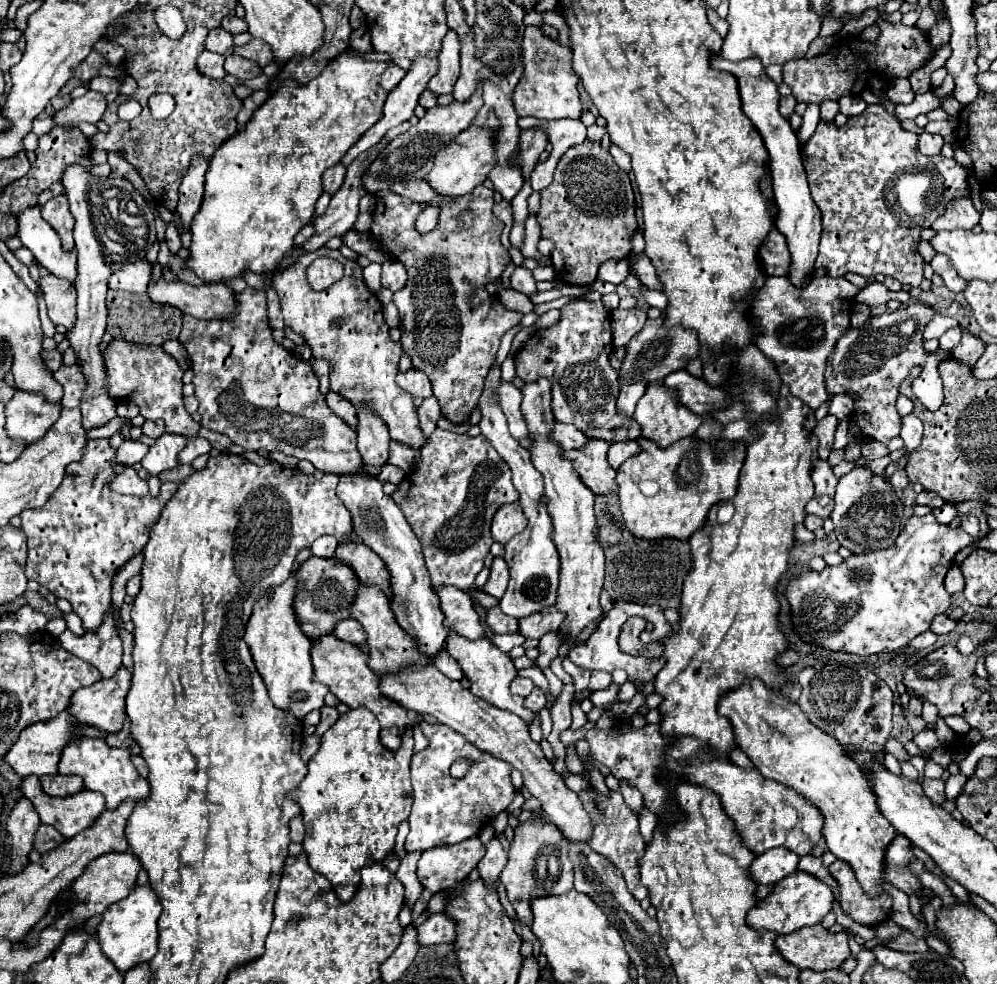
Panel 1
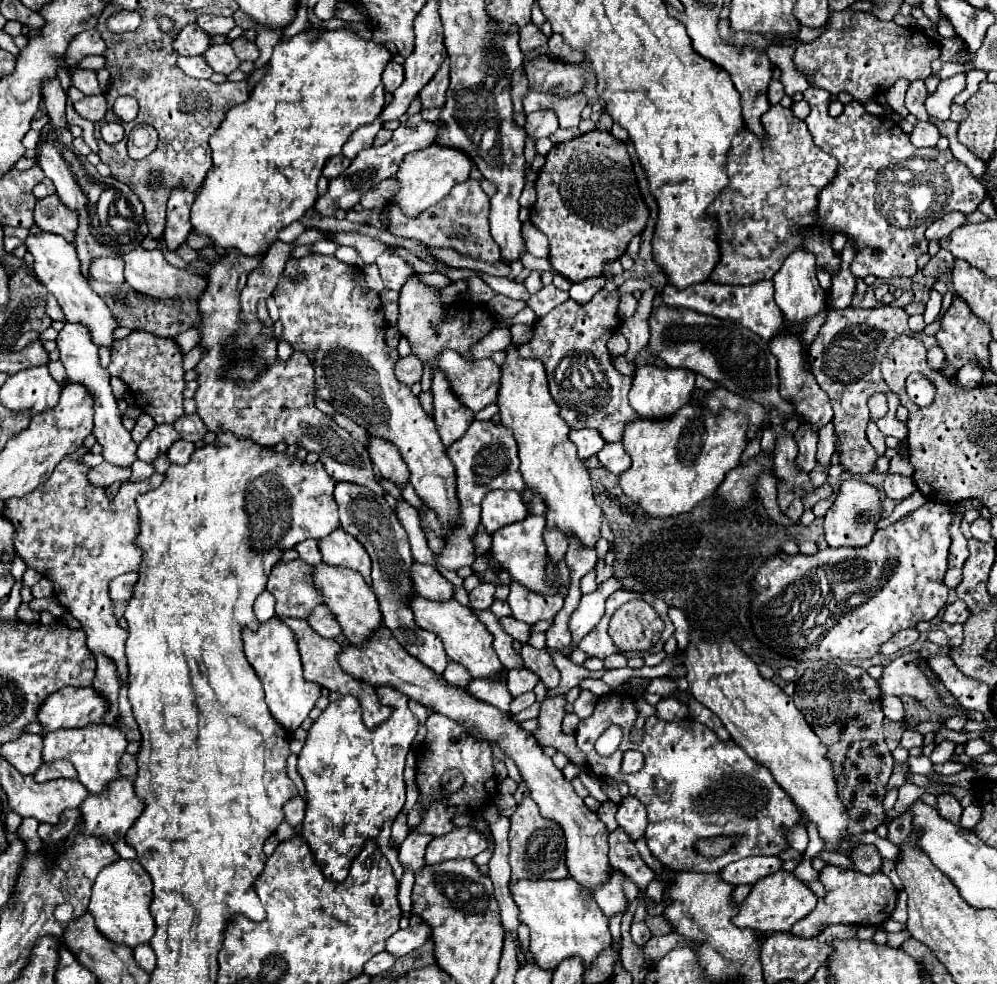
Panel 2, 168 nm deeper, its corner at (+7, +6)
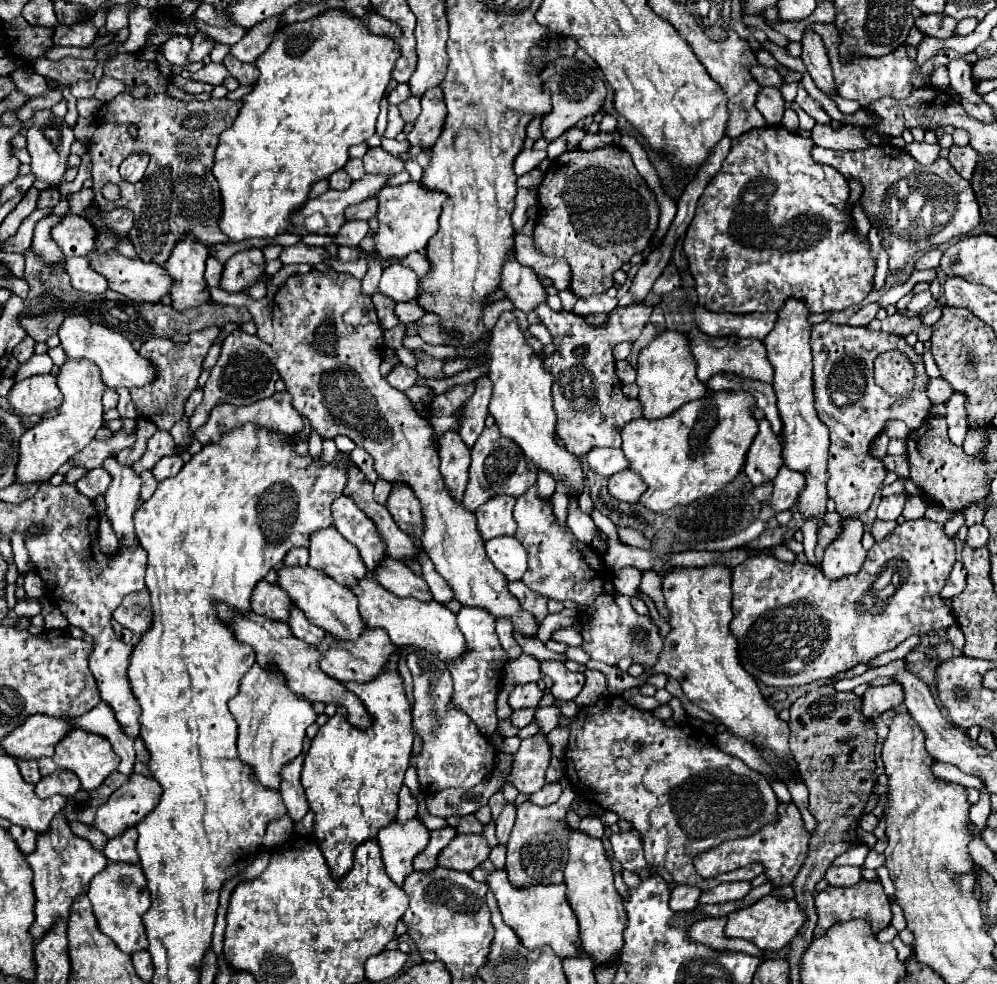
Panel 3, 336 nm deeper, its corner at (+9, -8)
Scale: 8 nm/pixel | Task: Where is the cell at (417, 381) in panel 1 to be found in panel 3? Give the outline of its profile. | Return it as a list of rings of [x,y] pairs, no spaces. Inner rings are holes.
[[[398,362],[392,372],[386,376],[386,380],[392,384],[392,388],[400,390],[400,392],[406,392],[410,386],[414,386],[414,382],[418,380],[418,372],[414,368],[408,368],[404,366],[402,362]]]

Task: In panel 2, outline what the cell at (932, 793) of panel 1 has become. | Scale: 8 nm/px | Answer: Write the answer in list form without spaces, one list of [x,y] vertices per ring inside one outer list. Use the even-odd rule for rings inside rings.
[[[936,794],[936,804],[938,804],[938,814],[946,820],[952,820],[954,824],[958,824],[962,808],[958,804],[958,800],[950,794]]]

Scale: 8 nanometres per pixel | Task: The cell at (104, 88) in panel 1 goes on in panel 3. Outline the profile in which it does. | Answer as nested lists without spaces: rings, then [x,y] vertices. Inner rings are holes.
[[[92,78],[92,80],[80,80],[80,82],[72,84],[70,90],[72,90],[72,94],[76,98],[92,98],[94,92],[96,92],[96,84],[98,84],[96,78]]]

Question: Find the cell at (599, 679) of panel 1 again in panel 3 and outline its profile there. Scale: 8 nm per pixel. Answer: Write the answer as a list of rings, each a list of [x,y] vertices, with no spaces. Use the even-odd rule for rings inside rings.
[[[586,670],[586,684],[582,688],[582,692],[574,698],[574,704],[578,708],[586,708],[594,702],[598,702],[600,698],[608,696],[608,688],[606,688],[606,678],[602,672],[598,670]]]

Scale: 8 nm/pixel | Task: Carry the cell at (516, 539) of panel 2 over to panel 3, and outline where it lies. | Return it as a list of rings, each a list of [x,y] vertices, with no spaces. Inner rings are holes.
[[[514,536],[492,538],[486,542],[486,554],[508,580],[522,580],[526,572],[526,550]]]

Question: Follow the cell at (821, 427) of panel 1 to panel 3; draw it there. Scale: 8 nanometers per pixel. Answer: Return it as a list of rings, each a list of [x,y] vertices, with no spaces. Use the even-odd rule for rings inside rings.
[[[782,466],[778,476],[774,478],[774,490],[772,490],[770,500],[762,502],[760,520],[770,520],[778,512],[790,510],[794,506],[794,500],[798,498],[798,492],[800,492],[802,484],[804,484],[802,474],[790,472],[786,466]]]

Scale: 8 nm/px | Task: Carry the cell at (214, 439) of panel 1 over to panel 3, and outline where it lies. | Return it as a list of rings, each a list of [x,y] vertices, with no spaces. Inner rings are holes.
[[[178,420],[178,422],[174,424],[174,428],[170,430],[170,434],[172,434],[172,438],[176,440],[176,444],[184,446],[184,450],[188,448],[192,436],[188,436],[188,422],[186,422],[186,420]]]

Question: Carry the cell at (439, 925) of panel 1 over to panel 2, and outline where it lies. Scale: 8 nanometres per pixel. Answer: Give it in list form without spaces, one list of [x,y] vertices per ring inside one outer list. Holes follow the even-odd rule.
[[[420,922],[416,926],[408,926],[408,928],[392,934],[392,938],[388,938],[386,950],[400,958],[400,956],[420,948],[430,938],[430,934],[432,934],[432,928],[426,922]]]

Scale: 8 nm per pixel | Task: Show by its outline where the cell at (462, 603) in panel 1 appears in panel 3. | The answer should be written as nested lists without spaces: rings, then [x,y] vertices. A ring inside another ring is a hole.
[[[384,558],[382,564],[372,570],[372,576],[378,584],[382,584],[396,596],[412,596],[424,602],[432,600],[428,584],[420,576],[416,576],[404,562],[398,562],[394,558]]]

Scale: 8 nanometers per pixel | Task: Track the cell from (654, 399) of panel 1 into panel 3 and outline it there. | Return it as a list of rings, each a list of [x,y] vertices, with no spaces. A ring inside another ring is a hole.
[[[664,330],[662,334],[658,334],[640,352],[636,372],[638,372],[636,384],[640,386],[638,400],[642,402],[644,418],[670,416],[674,410],[678,410],[686,402],[702,398],[706,394],[704,384],[696,376],[696,364],[690,352],[690,340],[686,332],[680,332],[680,330]]]

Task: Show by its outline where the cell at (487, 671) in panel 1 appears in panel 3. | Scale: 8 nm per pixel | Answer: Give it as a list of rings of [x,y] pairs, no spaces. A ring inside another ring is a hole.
[[[362,578],[358,584],[350,586],[350,590],[360,600],[358,610],[360,610],[362,622],[368,628],[384,628],[396,646],[400,648],[410,646],[410,644],[420,646],[428,650],[430,654],[438,656],[442,662],[456,660],[458,656],[466,652],[466,640],[456,626],[456,616],[450,610],[446,610],[442,604],[438,604],[436,600],[422,602],[416,598],[398,598],[396,594],[388,592],[372,578]]]

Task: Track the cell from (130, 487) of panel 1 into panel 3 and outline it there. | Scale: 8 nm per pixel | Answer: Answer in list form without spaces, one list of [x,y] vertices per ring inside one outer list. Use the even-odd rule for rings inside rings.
[[[94,468],[88,474],[84,474],[78,482],[76,488],[80,494],[84,494],[86,498],[94,500],[98,494],[104,494],[106,488],[110,486],[110,474],[104,468]]]

